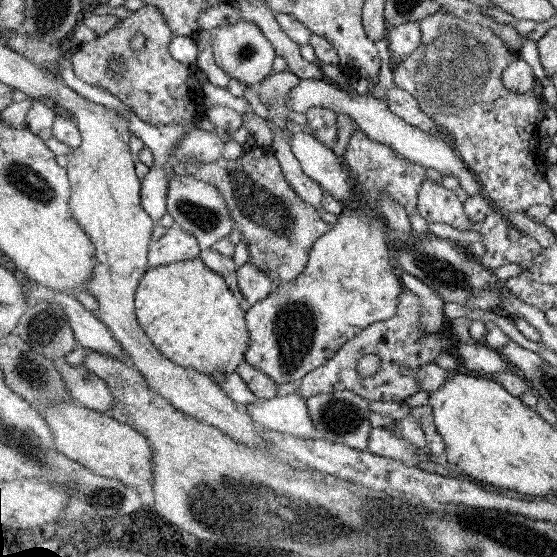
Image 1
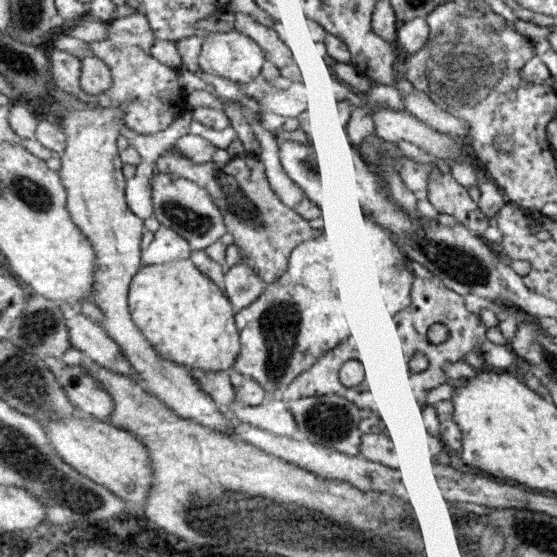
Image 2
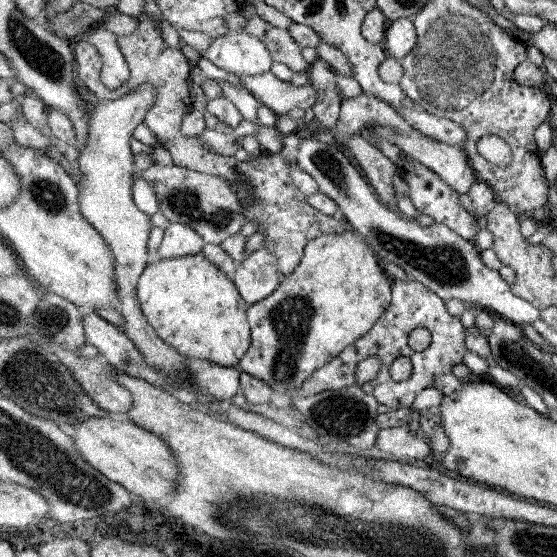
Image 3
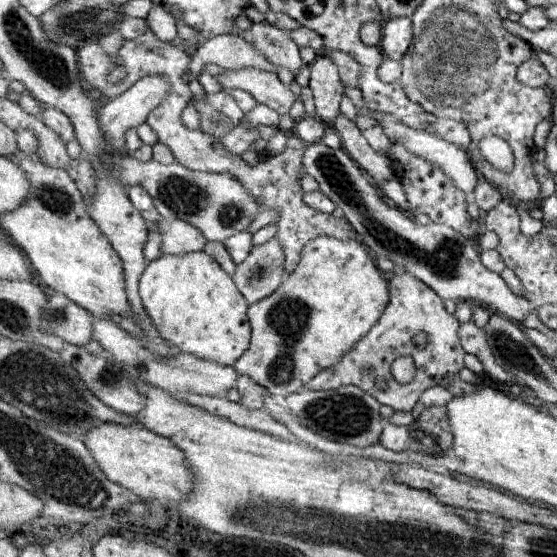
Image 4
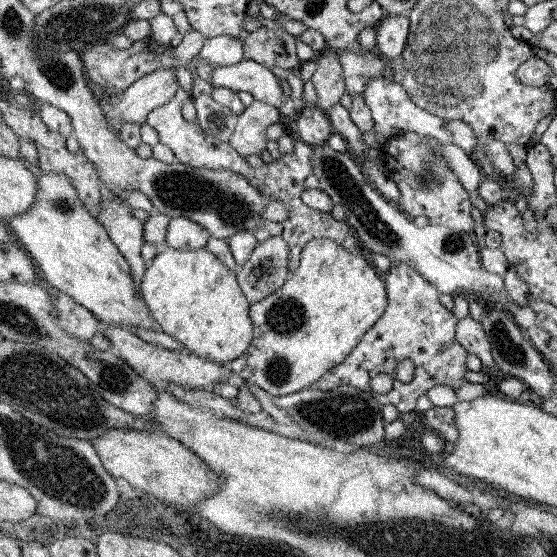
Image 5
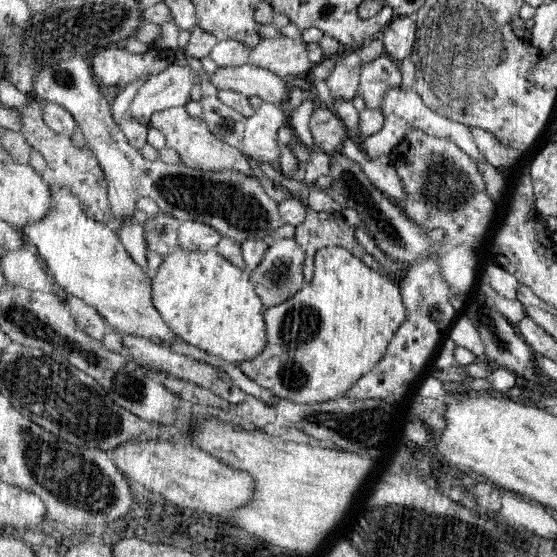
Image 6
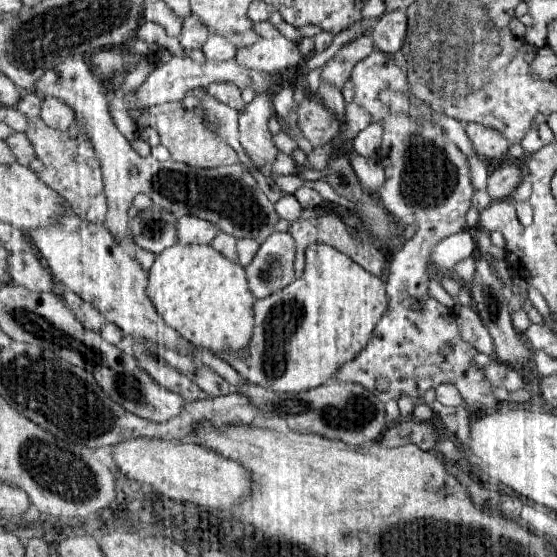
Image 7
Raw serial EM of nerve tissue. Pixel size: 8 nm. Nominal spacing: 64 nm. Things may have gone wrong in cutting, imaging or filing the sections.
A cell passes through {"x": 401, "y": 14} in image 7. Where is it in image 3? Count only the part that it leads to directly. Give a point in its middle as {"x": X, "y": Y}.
{"x": 401, "y": 38}

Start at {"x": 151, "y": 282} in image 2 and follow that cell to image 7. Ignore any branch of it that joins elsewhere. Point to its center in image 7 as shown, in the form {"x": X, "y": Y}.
{"x": 205, "y": 297}

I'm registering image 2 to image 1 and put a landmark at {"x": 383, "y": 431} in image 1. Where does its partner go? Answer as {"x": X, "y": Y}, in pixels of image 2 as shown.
{"x": 370, "y": 436}

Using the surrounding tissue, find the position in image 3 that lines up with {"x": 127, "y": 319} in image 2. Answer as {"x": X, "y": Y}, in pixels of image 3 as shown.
{"x": 135, "y": 316}

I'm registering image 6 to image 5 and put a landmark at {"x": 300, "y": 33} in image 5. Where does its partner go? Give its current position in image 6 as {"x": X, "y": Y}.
{"x": 310, "y": 38}

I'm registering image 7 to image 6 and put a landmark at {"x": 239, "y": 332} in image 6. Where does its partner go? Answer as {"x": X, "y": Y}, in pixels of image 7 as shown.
{"x": 228, "y": 327}

